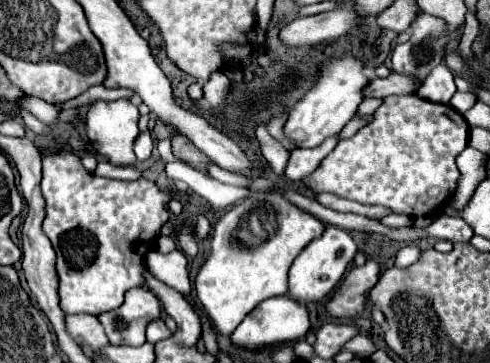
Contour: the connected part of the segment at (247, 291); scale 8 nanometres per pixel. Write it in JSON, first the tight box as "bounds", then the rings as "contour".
{"bounds":[195,191,325,335],"contour":[[[251,191],[247,199],[233,205],[229,211],[225,211],[225,215],[217,219],[211,231],[211,253],[203,263],[195,281],[197,299],[203,303],[205,312],[213,321],[217,332],[231,335],[235,327],[243,321],[243,317],[249,311],[253,311],[263,299],[287,293],[287,275],[289,275],[291,263],[311,239],[321,235],[323,229],[325,229],[323,221],[295,207],[291,201],[287,201],[281,195],[281,191]]]}

